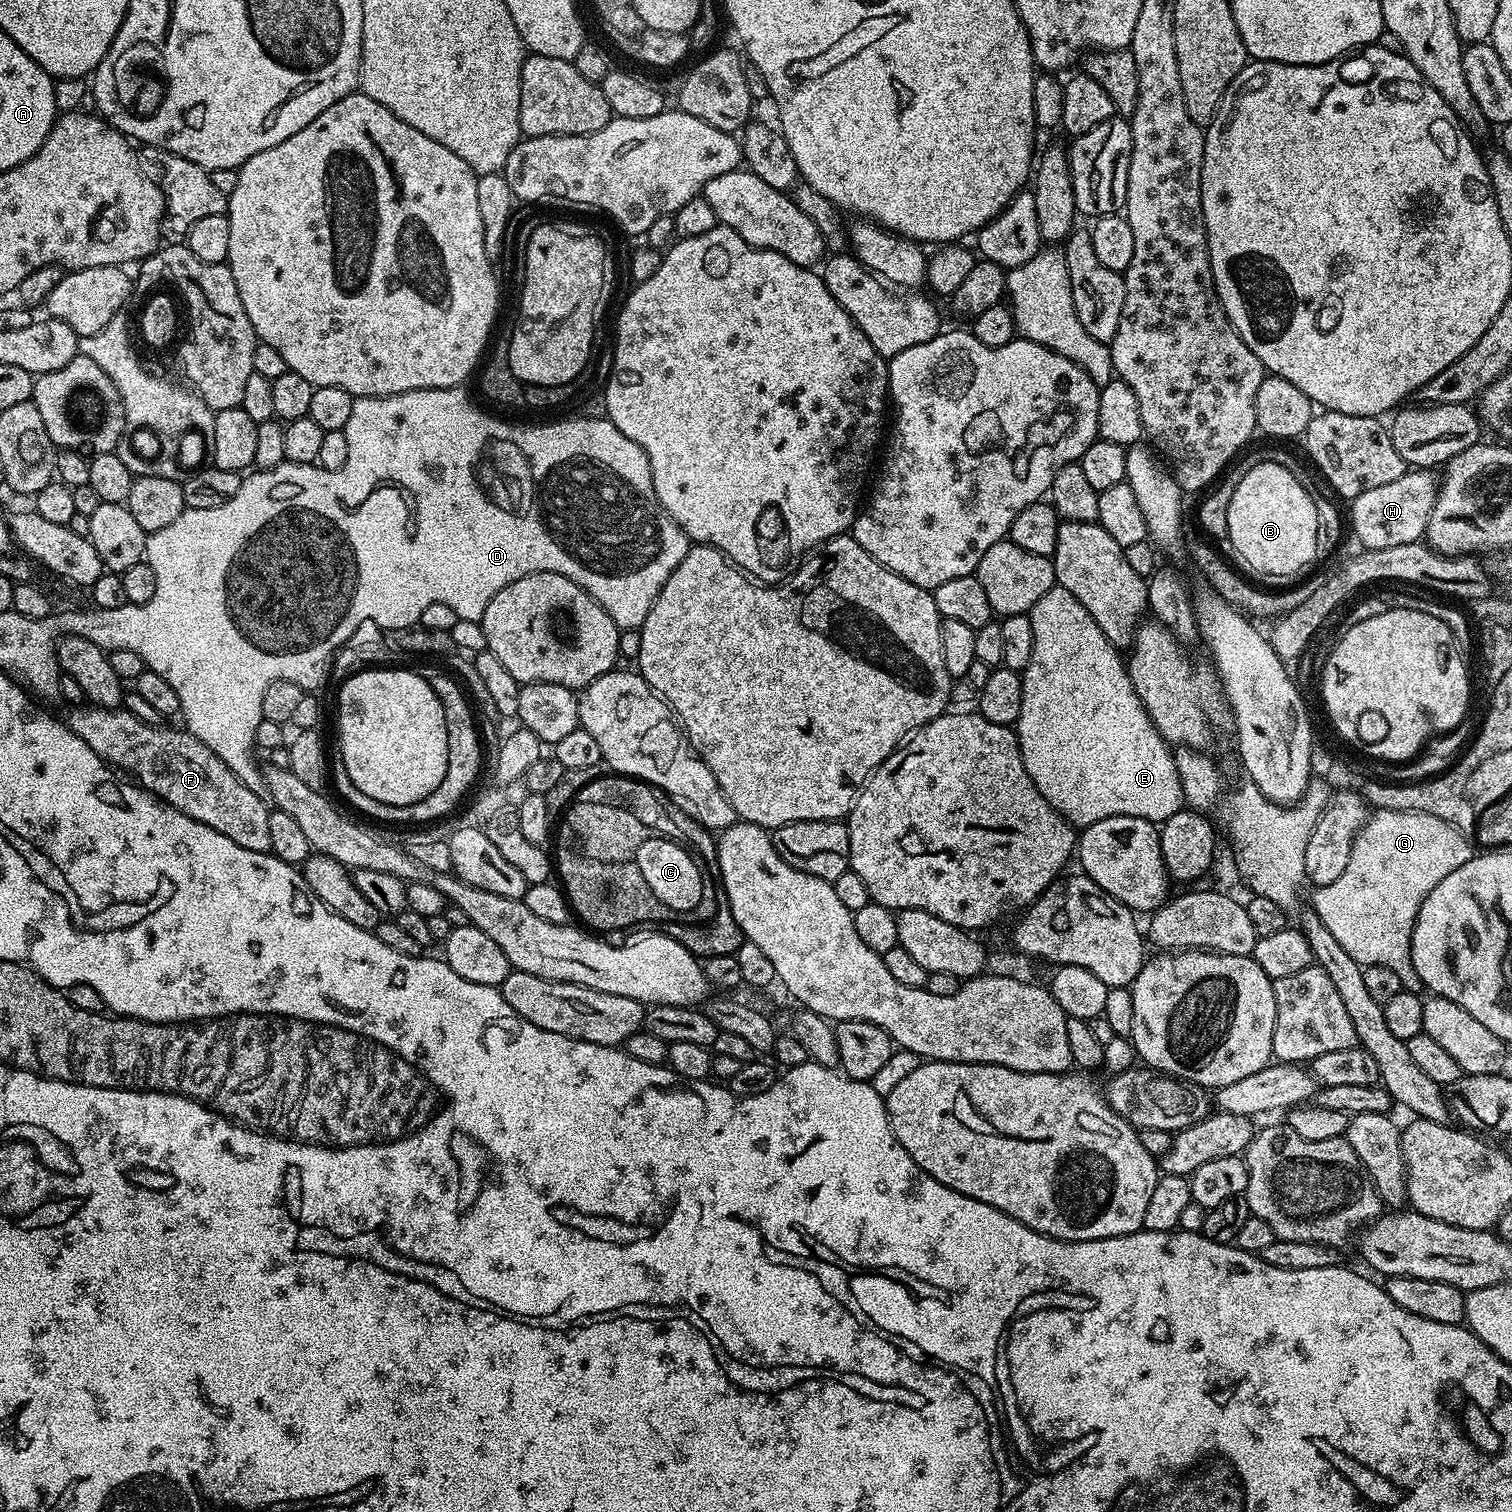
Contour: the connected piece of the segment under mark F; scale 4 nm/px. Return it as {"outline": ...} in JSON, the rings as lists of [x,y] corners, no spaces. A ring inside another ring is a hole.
{"outline":[[[76,706],[72,712],[66,716],[66,723],[94,754],[98,754],[113,769],[121,768],[124,772],[129,772],[131,779],[138,782],[139,787],[145,792],[151,792],[164,803],[182,810],[190,818],[218,830],[218,834],[226,834],[230,842],[242,846],[246,850],[258,850],[259,852],[270,852],[270,811],[269,805],[262,803],[251,790],[246,790],[234,774],[230,774],[226,762],[214,754],[198,738],[194,738],[187,730],[176,728],[156,728],[155,723],[144,724],[142,718],[130,714],[123,707],[118,708],[98,708],[95,706]]]}

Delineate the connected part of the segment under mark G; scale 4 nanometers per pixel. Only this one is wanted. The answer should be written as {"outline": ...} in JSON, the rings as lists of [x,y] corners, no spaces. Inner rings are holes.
{"outline":[[[1376,810],[1354,836],[1346,870],[1333,883],[1312,892],[1310,907],[1350,958],[1362,966],[1390,966],[1398,974],[1401,989],[1419,993],[1422,985],[1412,965],[1412,931],[1418,910],[1430,890],[1472,855],[1473,841],[1434,814]]]}

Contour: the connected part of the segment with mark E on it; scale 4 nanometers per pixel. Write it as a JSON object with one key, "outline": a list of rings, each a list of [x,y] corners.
{"outline":[[[1057,586],[1051,588],[1046,594],[1042,594],[1042,598],[1038,598],[1030,615],[1034,626],[1034,654],[1030,658],[1030,666],[1026,666],[1022,673],[1022,714],[1016,719],[1014,731],[1016,740],[1020,743],[1020,753],[1022,762],[1026,766],[1026,774],[1030,774],[1030,782],[1034,782],[1034,786],[1038,786],[1038,794],[1042,794],[1042,798],[1046,798],[1046,802],[1050,802],[1054,811],[1062,814],[1069,824],[1080,830],[1088,828],[1094,822],[1102,822],[1102,818],[1114,818],[1115,816],[1146,818],[1155,825],[1169,820],[1186,804],[1182,782],[1178,778],[1176,757],[1173,749],[1162,738],[1162,734],[1158,734],[1158,730],[1154,726],[1150,714],[1146,714],[1138,694],[1134,694],[1128,665],[1121,649],[1108,641],[1106,634],[1102,634],[1102,630],[1098,630],[1098,622],[1094,622],[1094,618],[1090,618],[1090,610],[1086,610],[1086,606],[1082,606],[1082,602],[1078,602],[1078,598],[1074,598],[1074,594],[1070,594],[1070,590],[1065,588]]]}

